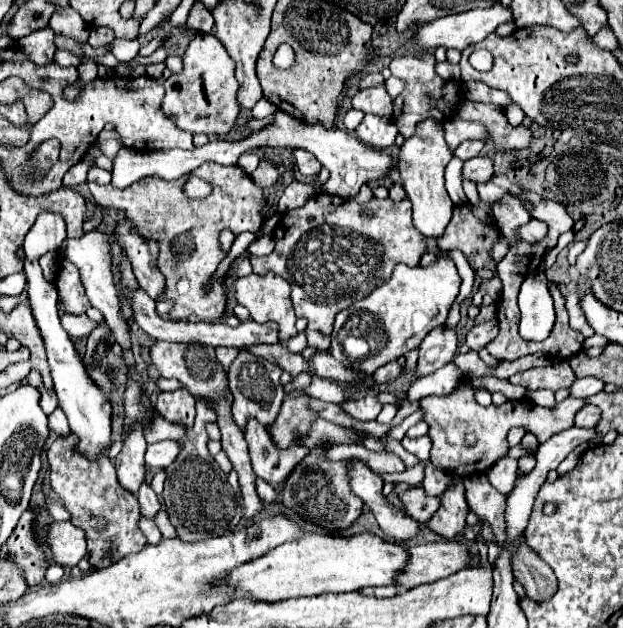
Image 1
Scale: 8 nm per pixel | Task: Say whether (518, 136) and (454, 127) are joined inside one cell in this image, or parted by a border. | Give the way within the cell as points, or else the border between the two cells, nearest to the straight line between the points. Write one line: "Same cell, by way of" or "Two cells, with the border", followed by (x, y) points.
Two cells, with the border (456, 115), (460, 117), (460, 119), (466, 121), (484, 124), (485, 128), (488, 130), (489, 133), (489, 140), (493, 142), (494, 151)

